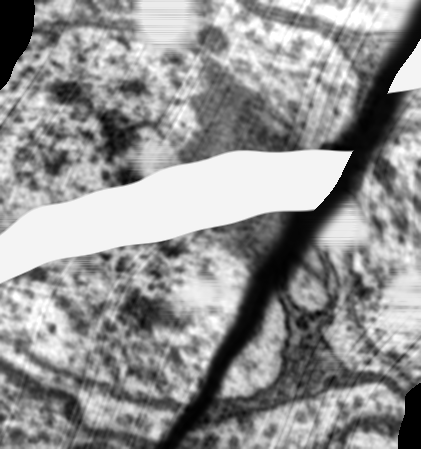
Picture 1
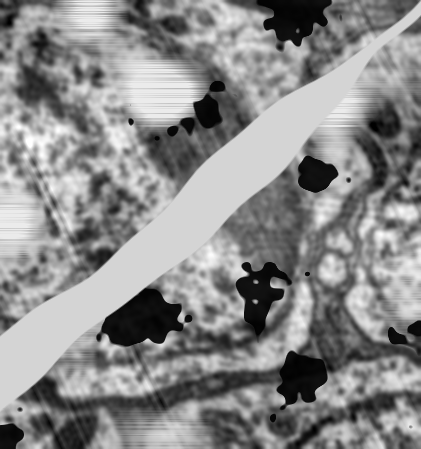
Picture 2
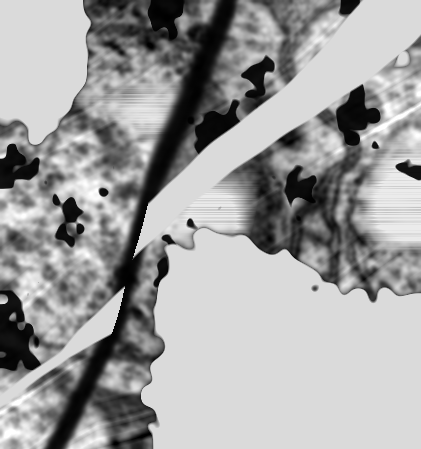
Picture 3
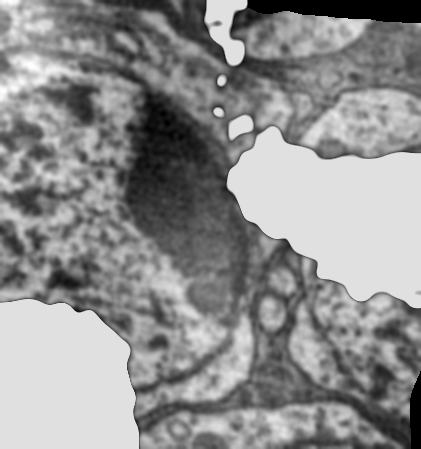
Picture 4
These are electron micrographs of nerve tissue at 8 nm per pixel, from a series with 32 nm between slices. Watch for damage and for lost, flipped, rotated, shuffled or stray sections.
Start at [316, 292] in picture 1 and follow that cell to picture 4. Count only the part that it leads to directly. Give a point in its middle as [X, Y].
[271, 311]

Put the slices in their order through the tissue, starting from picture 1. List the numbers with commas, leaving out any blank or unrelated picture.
1, 3, 2, 4

